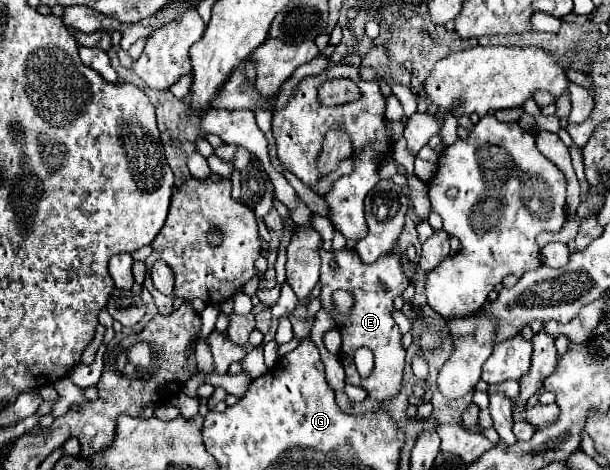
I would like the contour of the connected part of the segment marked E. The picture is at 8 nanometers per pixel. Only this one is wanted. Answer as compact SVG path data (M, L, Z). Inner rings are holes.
M395 244L395 252L377 258L373 264L365 264L359 258L359 254L355 252L355 248L353 250L343 248L343 250L333 250L333 252L323 252L321 250L321 278L319 278L321 294L319 294L319 300L321 300L321 308L327 314L333 316L333 320L337 324L337 330L341 332L341 338L343 338L339 358L341 358L341 364L345 368L345 376L347 376L345 382L365 388L369 392L369 396L379 400L379 402L383 402L387 398L393 398L399 392L401 378L403 378L403 362L405 362L405 348L403 348L403 342L401 342L403 334L399 332L397 324L393 322L391 310L393 310L393 298L397 294L401 294L411 282L405 276L399 258L401 258L399 244ZM331 260L337 262L337 270L329 268ZM337 288L349 290L355 298L355 306L347 316L341 316L333 310L331 294ZM361 346L371 348L373 354L375 354L375 368L373 368L371 376L367 376L367 378L359 376L359 372L355 368L355 362L353 362L353 354Z

